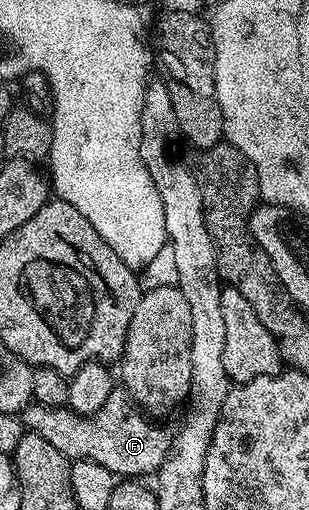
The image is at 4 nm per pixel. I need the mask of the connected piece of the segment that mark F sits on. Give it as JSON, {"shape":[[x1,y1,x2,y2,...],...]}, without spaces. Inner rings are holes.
{"shape":[[124,389,108,393,108,401,95,415,77,415,69,407,44,407,31,402,20,412,23,428,44,437,68,461,90,459,104,466,115,477,153,476,164,465,170,452,172,431,161,427,131,399]]}

